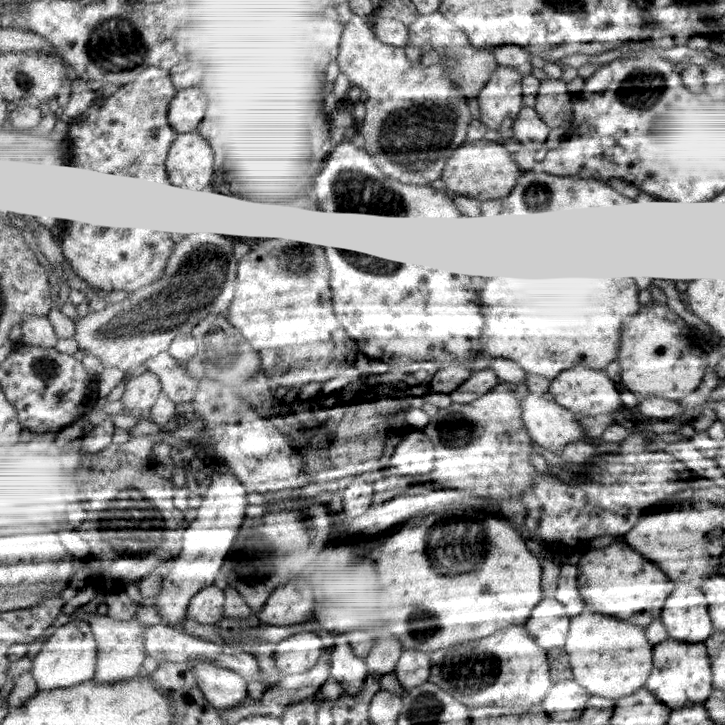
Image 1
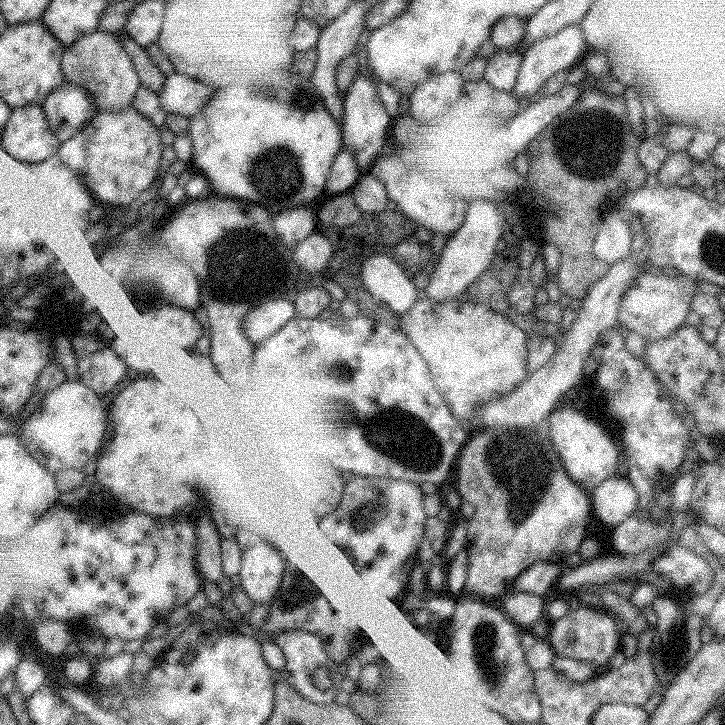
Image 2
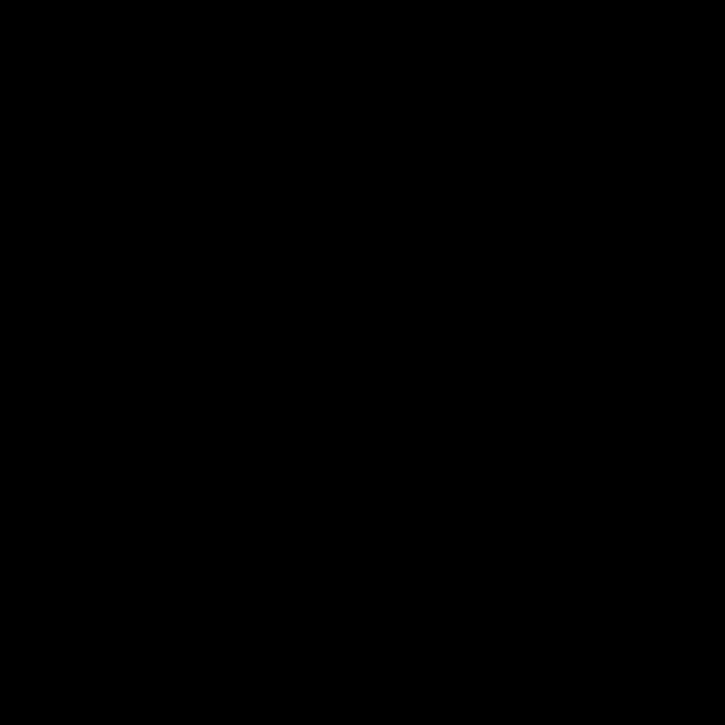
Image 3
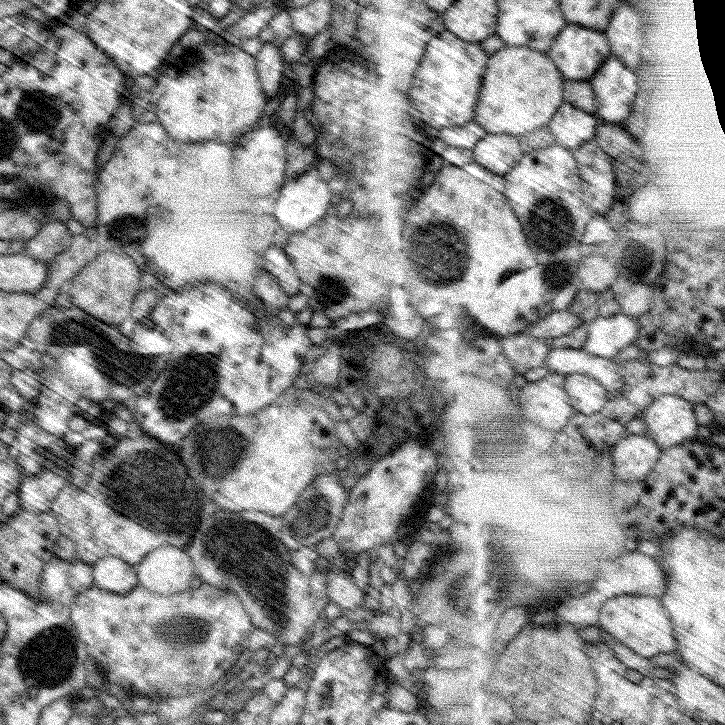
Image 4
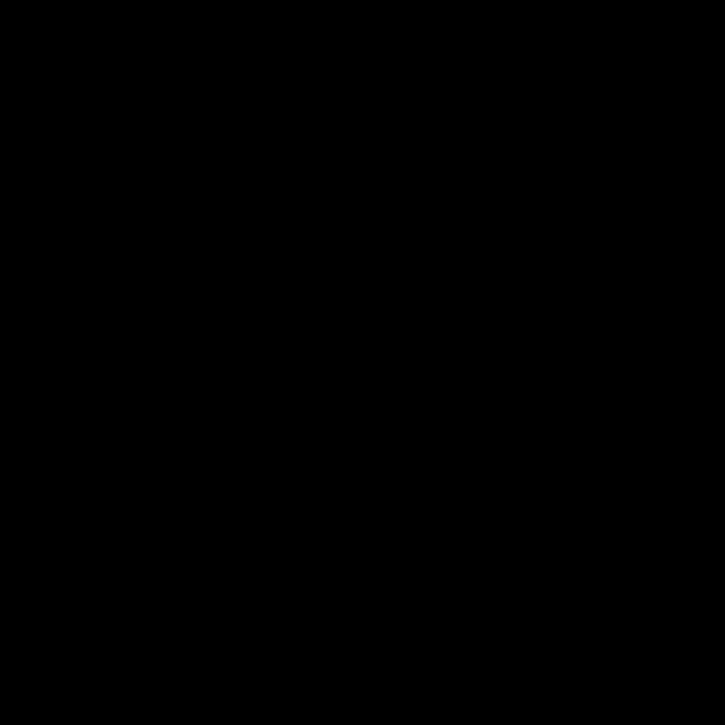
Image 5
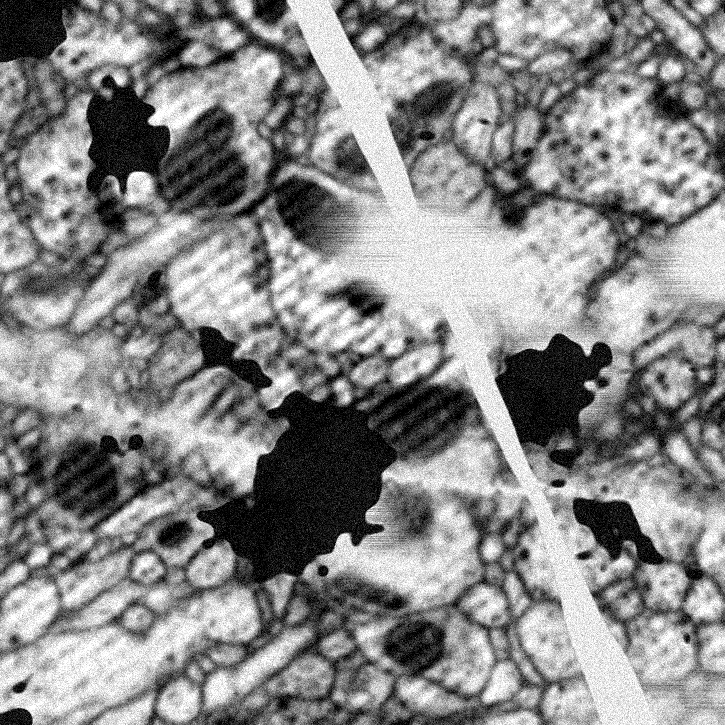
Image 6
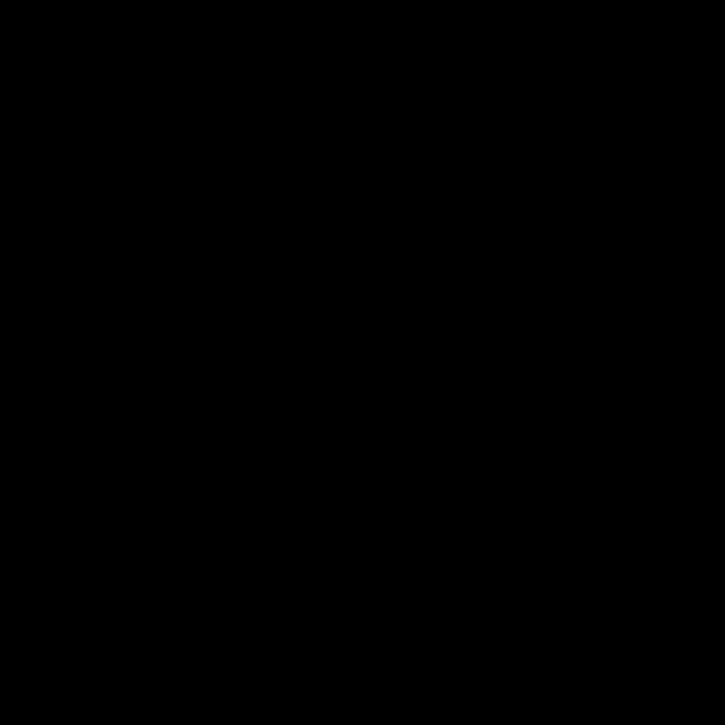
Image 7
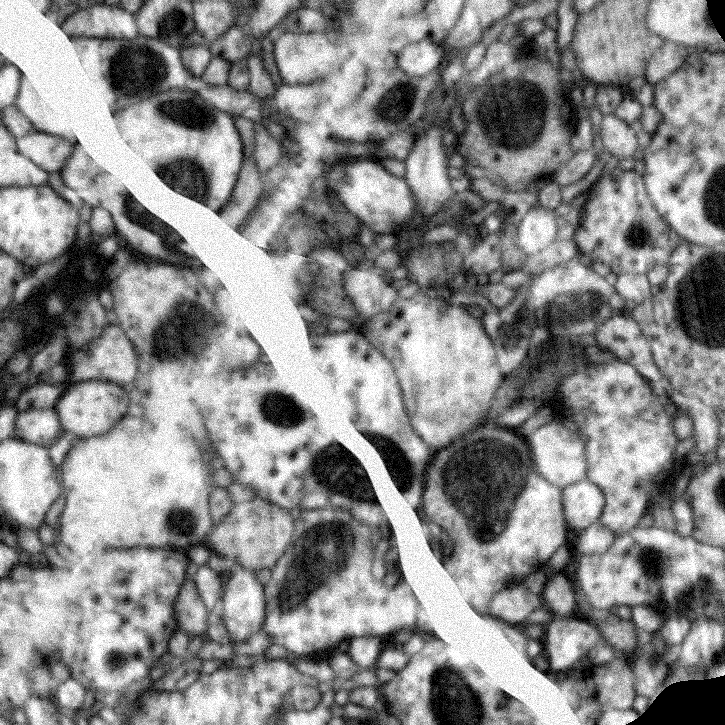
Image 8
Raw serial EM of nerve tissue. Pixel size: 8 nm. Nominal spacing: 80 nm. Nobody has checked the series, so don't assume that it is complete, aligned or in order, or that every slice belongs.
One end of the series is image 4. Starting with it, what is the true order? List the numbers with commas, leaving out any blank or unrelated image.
4, 1, 8, 6, 2

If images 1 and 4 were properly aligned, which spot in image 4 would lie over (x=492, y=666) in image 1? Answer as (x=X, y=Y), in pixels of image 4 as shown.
(x=545, y=204)

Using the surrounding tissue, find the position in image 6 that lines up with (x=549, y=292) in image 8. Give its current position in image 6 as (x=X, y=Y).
(x=66, y=302)

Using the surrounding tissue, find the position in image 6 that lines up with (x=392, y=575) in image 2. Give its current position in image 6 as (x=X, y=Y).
(x=381, y=76)

